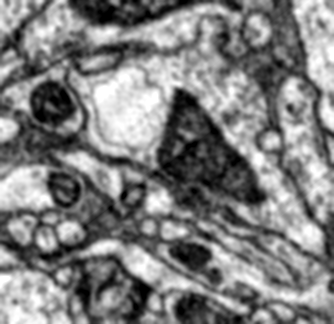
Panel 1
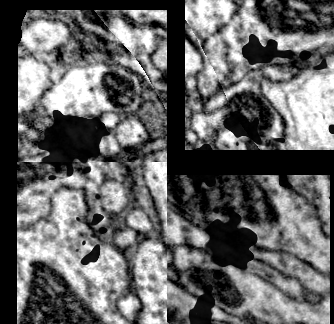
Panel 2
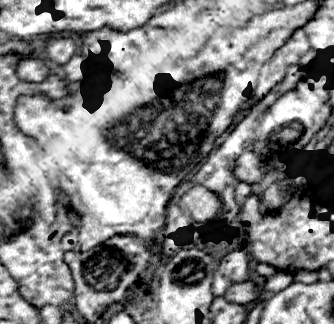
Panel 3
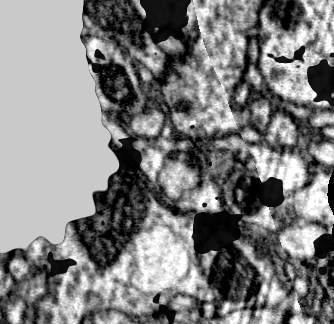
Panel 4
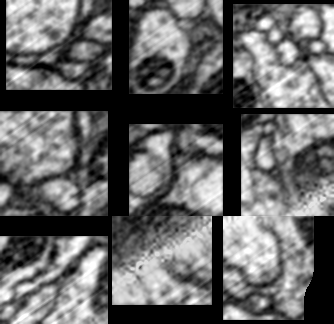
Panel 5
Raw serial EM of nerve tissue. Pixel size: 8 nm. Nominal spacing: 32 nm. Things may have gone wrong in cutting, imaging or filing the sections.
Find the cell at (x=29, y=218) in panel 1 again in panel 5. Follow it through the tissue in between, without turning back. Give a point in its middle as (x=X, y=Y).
(x=105, y=28)

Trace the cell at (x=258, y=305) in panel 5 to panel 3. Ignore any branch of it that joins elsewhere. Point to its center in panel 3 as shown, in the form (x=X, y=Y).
(x=30, y=69)

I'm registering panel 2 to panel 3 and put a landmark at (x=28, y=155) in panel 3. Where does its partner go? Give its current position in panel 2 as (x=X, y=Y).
(x=32, y=206)

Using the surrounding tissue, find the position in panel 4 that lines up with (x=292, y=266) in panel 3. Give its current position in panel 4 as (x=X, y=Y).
(x=240, y=65)

